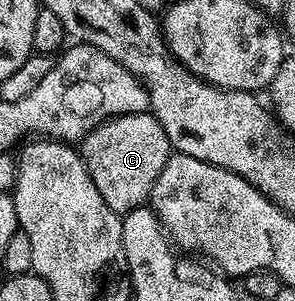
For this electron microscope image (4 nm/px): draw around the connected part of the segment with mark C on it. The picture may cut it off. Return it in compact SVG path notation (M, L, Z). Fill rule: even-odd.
M147 111L106 119L81 140L77 150L89 177L93 177L93 185L97 185L97 193L101 193L105 205L120 217L150 200L153 185L157 185L165 161L173 154L169 137L165 137L165 129L161 129L161 121Z

